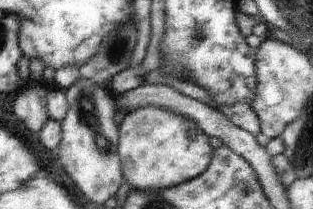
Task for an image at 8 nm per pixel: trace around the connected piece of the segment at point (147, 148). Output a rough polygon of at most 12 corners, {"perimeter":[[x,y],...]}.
{"perimeter":[[127,111],[118,135],[131,191],[167,190],[207,170],[196,122]]}

